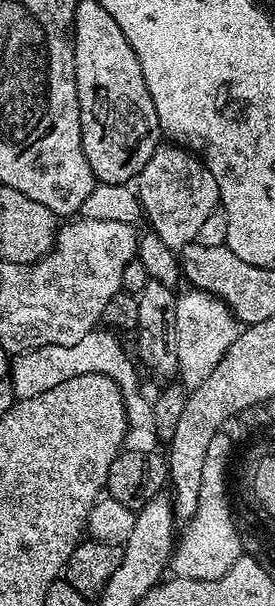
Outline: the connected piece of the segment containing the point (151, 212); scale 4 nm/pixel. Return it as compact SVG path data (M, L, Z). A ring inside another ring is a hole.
M161 143L155 149L150 161L143 167L136 180L136 190L139 195L141 210L145 220L149 221L149 228L154 232L168 249L179 251L187 245L196 241L198 231L202 229L202 224L206 223L206 218L212 214L220 205L220 192L218 191L217 180L205 167L203 160L197 157L185 146L175 143Z

